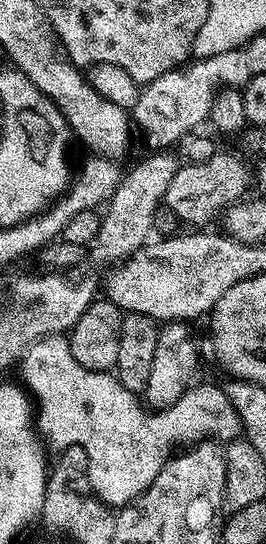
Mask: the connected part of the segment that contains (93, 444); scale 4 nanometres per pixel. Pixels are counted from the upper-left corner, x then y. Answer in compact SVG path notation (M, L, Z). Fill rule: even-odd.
M67 335L47 336L34 342L24 353L23 364L25 380L23 383L34 397L41 437L51 447L53 444L56 448L84 444L84 452L88 455L88 480L93 488L91 491L109 506L130 504L137 496L141 496L150 486L150 482L154 482L165 461L170 458L175 444L187 445L203 438L211 438L216 442L241 439L240 415L238 410L234 410L230 398L226 398L224 389L219 383L197 383L195 386L189 386L186 394L178 398L178 402L174 402L164 411L151 412L142 403L141 397L126 390L126 386L122 386L112 372L95 372L86 370L86 366L80 365L74 359L74 354L70 354Z

